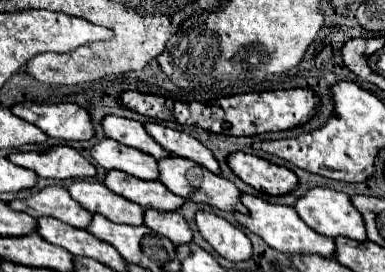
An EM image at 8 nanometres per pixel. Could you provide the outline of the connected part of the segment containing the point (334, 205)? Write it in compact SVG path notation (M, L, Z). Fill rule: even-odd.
M315 187L295 203L295 209L311 229L325 237L349 237L355 241L367 241L365 221L345 193Z

